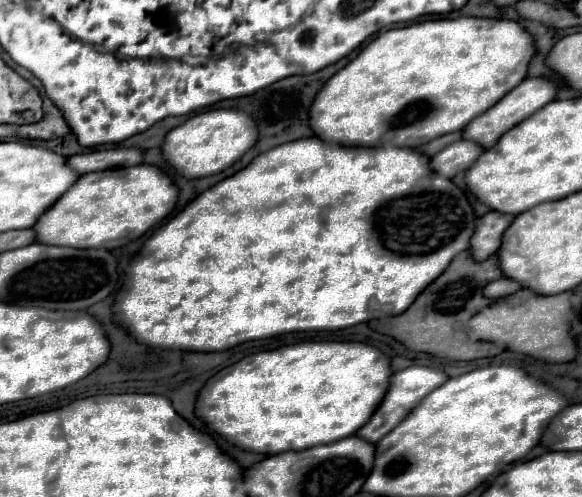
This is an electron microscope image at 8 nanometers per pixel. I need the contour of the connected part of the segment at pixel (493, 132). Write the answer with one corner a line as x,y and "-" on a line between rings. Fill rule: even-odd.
536,77
536,79
524,79
520,85
516,85
510,93
506,93
496,105
492,105
492,109
488,109
486,113
482,113
480,117
472,119
466,129
462,131
462,139
474,141
478,143
482,149
490,149
508,129
512,129
512,125
518,125
520,121
524,121
524,117
530,117
532,113
536,113
536,109
542,109
546,103
554,101
558,93
556,83

